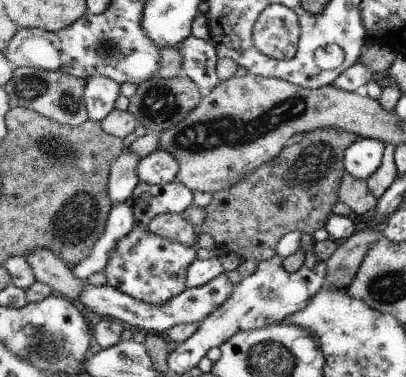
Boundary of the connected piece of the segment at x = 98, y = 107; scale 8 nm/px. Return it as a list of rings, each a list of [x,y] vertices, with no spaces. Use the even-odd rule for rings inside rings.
[[[102,75],[84,80],[86,82],[85,103],[88,107],[89,118],[100,123],[114,109],[114,103],[121,94],[121,87],[115,80]]]

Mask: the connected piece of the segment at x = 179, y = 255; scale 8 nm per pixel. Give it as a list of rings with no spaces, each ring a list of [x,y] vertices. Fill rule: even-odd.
[[[134,225],[126,236],[111,250],[103,268],[106,284],[145,303],[163,305],[188,288],[189,266],[196,261],[196,248],[164,238],[142,225]]]

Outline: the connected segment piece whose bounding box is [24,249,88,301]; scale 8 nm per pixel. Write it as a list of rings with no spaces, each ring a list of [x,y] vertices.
[[[50,249],[38,250],[37,253],[27,254],[24,258],[32,267],[36,281],[47,284],[55,294],[69,300],[76,301],[80,291],[83,291],[83,286],[88,283],[74,276],[71,266]]]

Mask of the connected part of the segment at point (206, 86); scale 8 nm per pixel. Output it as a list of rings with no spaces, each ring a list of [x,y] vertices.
[[[190,35],[177,48],[182,55],[184,76],[193,80],[203,93],[211,91],[220,81],[215,71],[219,58],[212,43]]]

